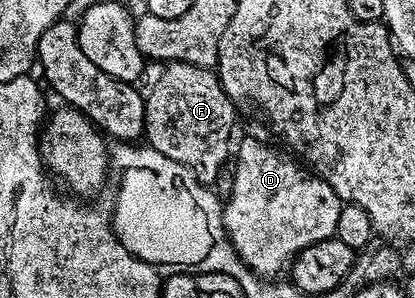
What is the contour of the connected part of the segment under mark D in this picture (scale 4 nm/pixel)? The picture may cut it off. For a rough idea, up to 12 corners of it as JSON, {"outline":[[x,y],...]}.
{"outline":[[247,137],[224,227],[260,277],[334,236],[343,202]]}

